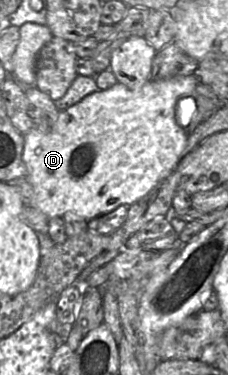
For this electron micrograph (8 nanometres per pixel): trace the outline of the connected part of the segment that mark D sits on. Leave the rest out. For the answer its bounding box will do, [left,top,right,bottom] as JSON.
[23,74,199,221]

